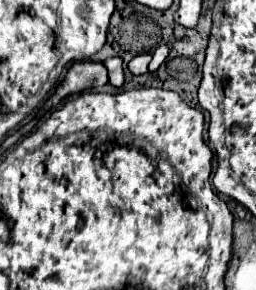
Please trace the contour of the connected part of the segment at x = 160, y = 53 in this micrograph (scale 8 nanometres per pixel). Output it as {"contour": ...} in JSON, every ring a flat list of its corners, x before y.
{"contour":[[158,46,158,48,154,50,154,54,152,54,152,62,150,62,150,66,148,66,150,72,156,72,156,70,160,68,160,64,166,60,168,52,170,52,168,46]]}

